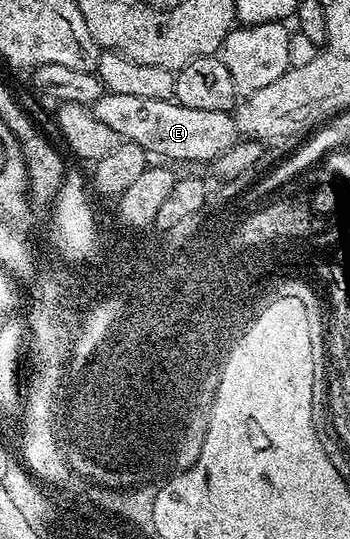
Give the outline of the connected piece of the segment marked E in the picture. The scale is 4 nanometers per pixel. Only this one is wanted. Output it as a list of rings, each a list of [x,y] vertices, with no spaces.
[[[109,91],[91,104],[91,111],[98,121],[120,135],[121,140],[137,143],[145,152],[161,155],[161,160],[177,159],[180,163],[211,164],[226,149],[238,141],[236,120],[227,111],[190,109],[172,99],[154,97],[129,97],[127,93]]]

